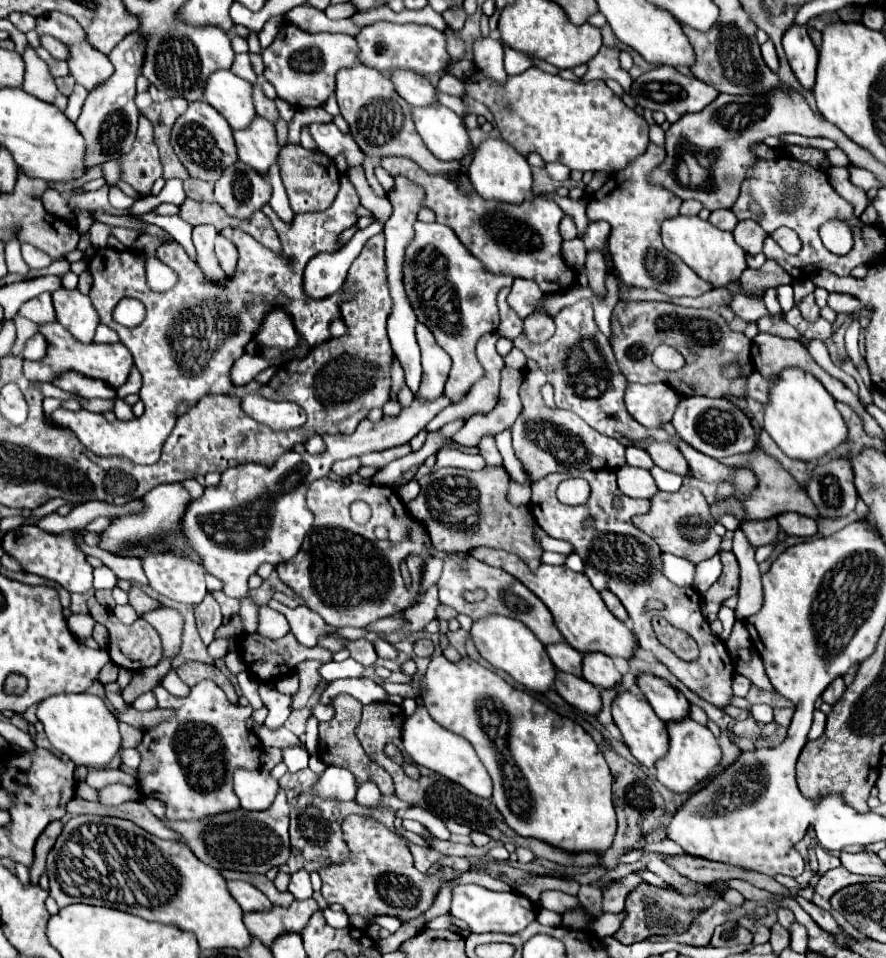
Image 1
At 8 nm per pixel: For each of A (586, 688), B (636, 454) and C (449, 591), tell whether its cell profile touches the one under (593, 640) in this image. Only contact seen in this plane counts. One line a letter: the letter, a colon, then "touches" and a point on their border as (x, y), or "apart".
A: apart
B: apart
C: touches (537, 597)

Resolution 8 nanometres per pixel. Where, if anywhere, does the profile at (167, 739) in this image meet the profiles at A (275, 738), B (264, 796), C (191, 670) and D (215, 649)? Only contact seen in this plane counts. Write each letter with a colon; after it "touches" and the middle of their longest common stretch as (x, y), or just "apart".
A: touches (259, 740)
B: touches (232, 780)
C: touches (219, 687)
D: apart

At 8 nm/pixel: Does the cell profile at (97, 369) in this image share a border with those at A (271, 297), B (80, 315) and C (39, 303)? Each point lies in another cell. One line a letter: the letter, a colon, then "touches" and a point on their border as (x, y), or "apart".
A: touches (129, 352)
B: touches (71, 333)
C: touches (47, 322)

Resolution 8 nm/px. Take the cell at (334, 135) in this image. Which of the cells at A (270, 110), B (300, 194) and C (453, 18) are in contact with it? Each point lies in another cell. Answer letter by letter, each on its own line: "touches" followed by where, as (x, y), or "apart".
A: apart
B: touches (325, 154)
C: apart

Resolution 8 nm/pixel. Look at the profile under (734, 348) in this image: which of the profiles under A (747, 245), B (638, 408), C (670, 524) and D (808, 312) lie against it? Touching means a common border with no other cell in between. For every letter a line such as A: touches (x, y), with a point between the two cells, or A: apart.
A: apart
B: touches (654, 382)
C: apart
D: apart

